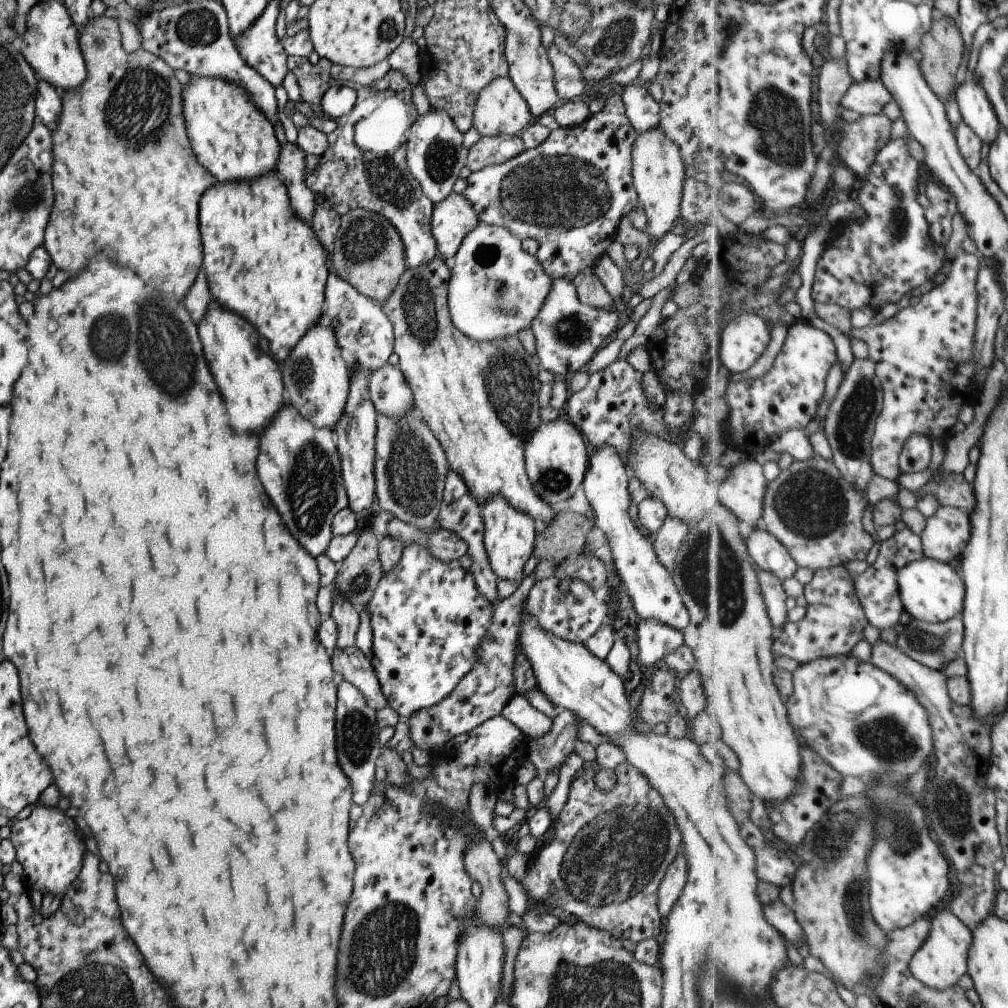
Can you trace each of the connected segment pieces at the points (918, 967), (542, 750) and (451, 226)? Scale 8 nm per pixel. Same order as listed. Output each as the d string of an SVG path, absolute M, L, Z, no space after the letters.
M950 905L944 906L931 919L933 928L930 938L914 956L911 968L928 986L936 990L950 990L958 986L960 980L969 974L969 956L974 944L974 931L950 908Z
M560 709L559 713L552 719L552 728L540 738L528 738L528 758L536 767L537 777L545 781L550 772L556 772L562 762L564 762L568 755L575 750L575 744L578 739L578 726L582 724L582 720L570 712L570 710Z
M452 192L444 200L433 204L432 236L438 246L438 255L451 264L452 258L468 232L479 223L478 212L466 196Z

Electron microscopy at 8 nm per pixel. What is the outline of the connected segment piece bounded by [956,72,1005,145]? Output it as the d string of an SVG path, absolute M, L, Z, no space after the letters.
M968 72L966 81L957 90L957 102L964 120L981 136L985 142L994 144L1004 130L1004 122L994 108L986 90Z

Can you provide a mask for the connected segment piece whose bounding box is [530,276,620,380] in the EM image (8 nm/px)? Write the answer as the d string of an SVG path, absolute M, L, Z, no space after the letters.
M552 277L552 286L550 286L550 292L540 308L536 318L532 320L530 324L532 332L535 336L536 344L536 356L539 362L539 366L542 366L544 370L552 372L558 378L567 380L575 372L580 372L586 369L586 366L594 358L594 355L597 353L598 348L602 348L602 344L610 338L610 334L615 332L618 326L618 311L620 306L615 306L606 312L606 310L596 310L594 306L588 306L584 304L580 298L578 298L576 281L570 280L570 278L553 278Z

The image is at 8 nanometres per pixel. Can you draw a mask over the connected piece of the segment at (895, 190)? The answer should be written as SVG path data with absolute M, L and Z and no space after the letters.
M908 137L890 141L878 155L858 196L858 202L864 206L866 216L840 227L831 247L820 258L814 287L814 298L818 302L839 304L852 312L870 306L878 313L888 303L899 304L906 294L920 288L928 280L932 281L934 287L946 282L955 258L950 259L946 255L947 244L940 246L938 242L934 242L928 224L928 210L918 202L918 195L922 194L918 188L920 168L920 162L912 156Z

